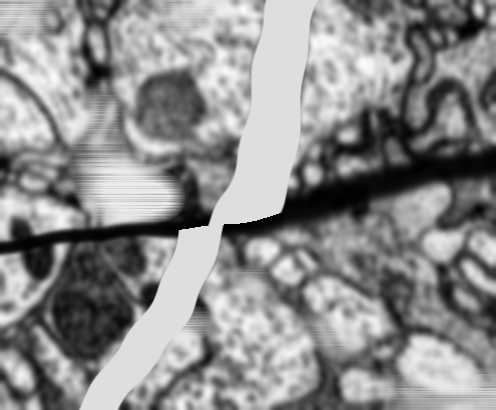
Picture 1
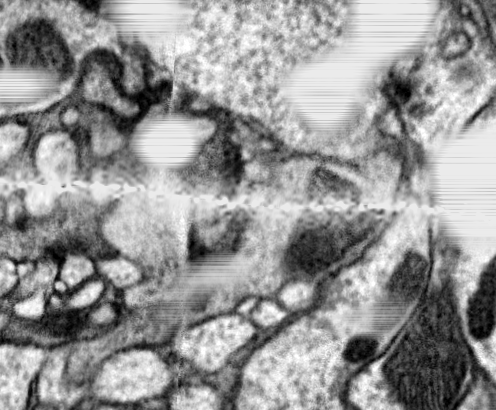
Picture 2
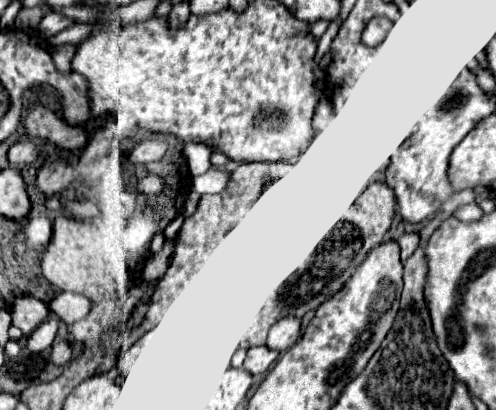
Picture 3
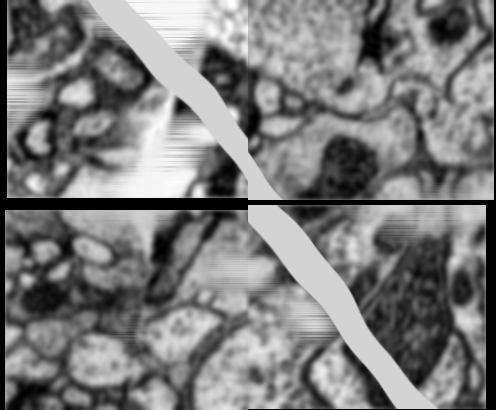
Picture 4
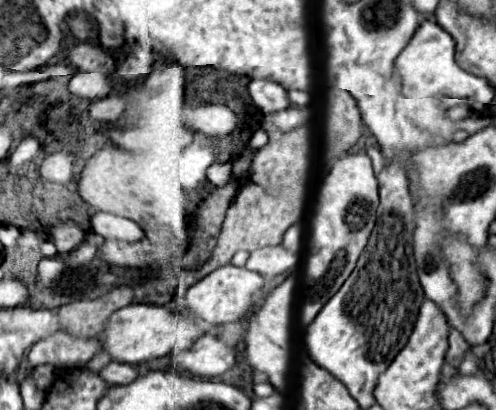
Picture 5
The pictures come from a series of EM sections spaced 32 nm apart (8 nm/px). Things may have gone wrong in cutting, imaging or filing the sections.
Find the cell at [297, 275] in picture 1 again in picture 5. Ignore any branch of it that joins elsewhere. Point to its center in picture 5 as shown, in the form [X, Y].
[268, 260]

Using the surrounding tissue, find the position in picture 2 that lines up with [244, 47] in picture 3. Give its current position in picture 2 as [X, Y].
[305, 34]

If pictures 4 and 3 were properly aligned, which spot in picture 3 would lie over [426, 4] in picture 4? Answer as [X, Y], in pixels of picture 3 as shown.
[363, 41]

